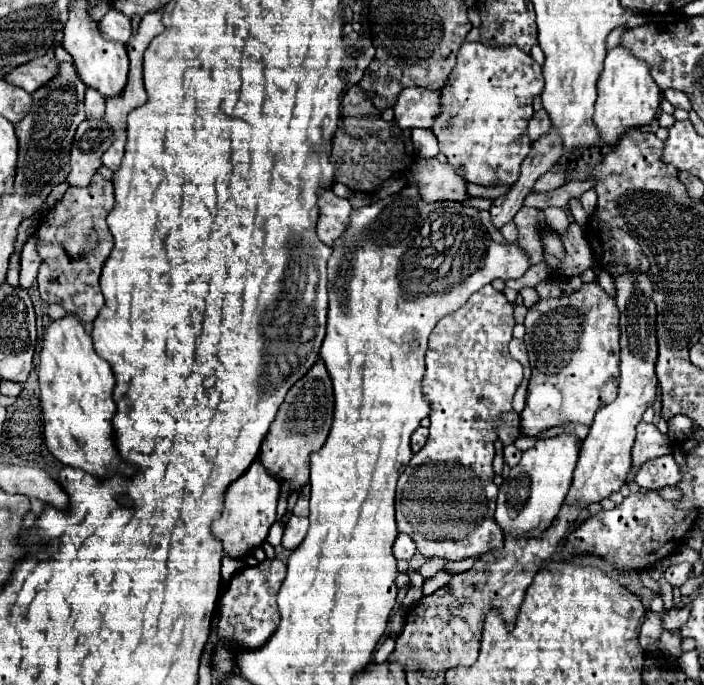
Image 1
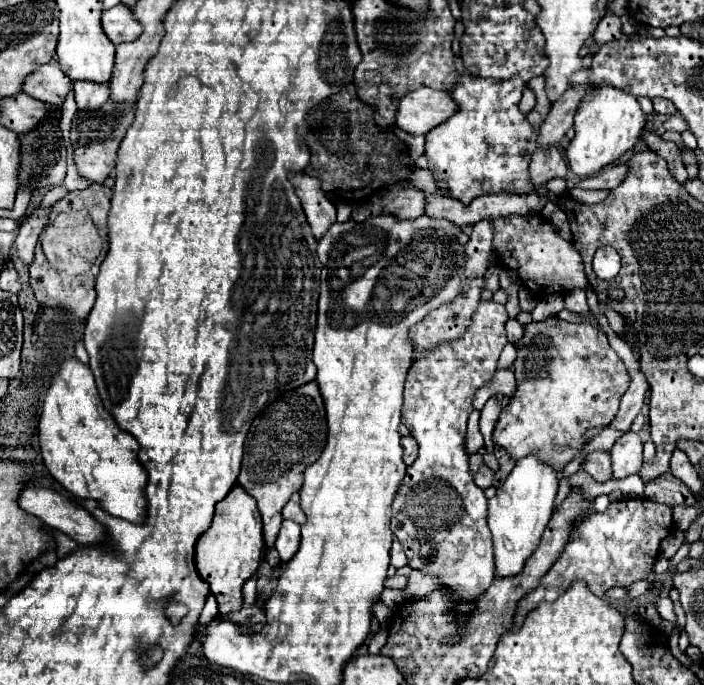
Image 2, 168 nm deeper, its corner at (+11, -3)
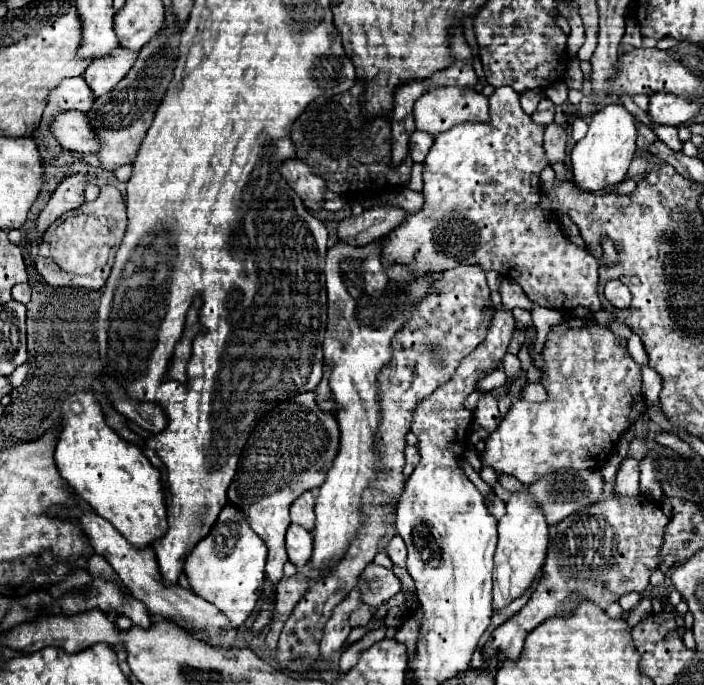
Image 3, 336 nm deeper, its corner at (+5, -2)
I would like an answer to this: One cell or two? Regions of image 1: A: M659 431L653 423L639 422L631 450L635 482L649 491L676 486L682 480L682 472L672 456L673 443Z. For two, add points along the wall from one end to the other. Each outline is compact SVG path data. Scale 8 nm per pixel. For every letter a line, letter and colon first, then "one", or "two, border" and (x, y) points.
A: two, border (671, 454), (667, 453), (649, 459), (636, 473)

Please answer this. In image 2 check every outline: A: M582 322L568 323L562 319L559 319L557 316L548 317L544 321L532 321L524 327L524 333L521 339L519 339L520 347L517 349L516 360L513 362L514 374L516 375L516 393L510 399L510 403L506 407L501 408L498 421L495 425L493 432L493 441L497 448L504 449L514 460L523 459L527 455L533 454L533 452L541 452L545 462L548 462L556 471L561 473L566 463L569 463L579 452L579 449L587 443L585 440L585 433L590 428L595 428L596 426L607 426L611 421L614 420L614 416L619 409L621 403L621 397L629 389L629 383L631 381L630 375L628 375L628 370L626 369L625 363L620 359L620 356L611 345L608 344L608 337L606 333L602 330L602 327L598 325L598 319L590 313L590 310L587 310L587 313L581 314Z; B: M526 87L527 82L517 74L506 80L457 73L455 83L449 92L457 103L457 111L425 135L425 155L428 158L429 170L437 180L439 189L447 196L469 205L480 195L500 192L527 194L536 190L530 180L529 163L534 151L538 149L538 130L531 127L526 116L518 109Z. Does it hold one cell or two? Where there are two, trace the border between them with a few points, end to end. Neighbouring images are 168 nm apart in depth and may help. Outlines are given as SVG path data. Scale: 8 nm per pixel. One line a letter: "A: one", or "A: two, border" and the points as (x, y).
A: one
B: one

